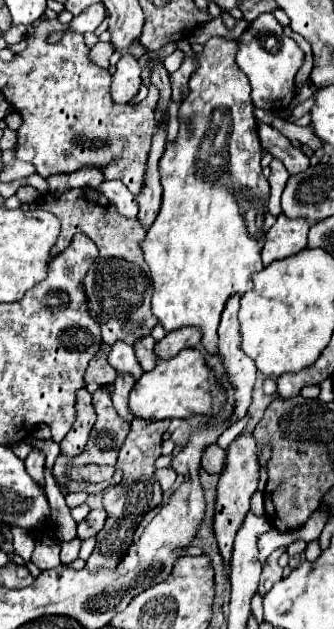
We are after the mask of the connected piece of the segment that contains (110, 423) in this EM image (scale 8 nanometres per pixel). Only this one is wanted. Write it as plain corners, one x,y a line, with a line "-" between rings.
100,387
100,389
92,395
92,405
94,405
94,409
96,409
98,419
96,419
96,423
94,423
94,427
92,427
92,431
90,431
90,437
88,437
88,443
86,443
84,451
82,451
80,455
76,455
76,457
58,455
58,457
56,457
56,463
52,465
52,475
54,475
56,483
60,483
68,493
72,493
72,491
84,491
84,493
88,493
88,495
98,495
98,493
104,493
106,489
114,487
114,485
120,483
120,479
122,479
122,471
120,471
120,469
116,469
116,473
114,473
114,477
112,477
110,481
102,481
102,483
74,483
74,481
70,481
68,477
64,477
64,469
66,469
68,465
84,465
84,463
116,465
118,451
120,451
120,447
122,447
122,443
124,443
128,431
130,431
130,425
126,425
120,417
116,417
116,411
114,411
114,407
112,407
110,393
108,393
106,387

